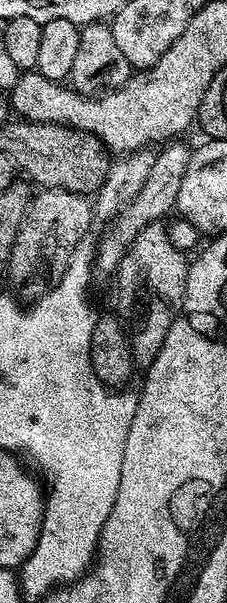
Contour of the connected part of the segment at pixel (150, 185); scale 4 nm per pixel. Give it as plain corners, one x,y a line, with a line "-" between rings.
180,141
169,142
159,156
159,153
153,158
152,168
150,168
145,183
141,185
140,192
132,199
128,200
126,206
111,220
112,228
105,233
101,239
98,239
96,249
95,270
115,272
120,266
122,257
128,251
128,246
136,239
138,233
149,223
153,221
163,220
164,214
170,212
176,205
176,190
182,183
182,173
186,173
186,165
190,161
193,153
191,146
187,147
184,143
176,143

